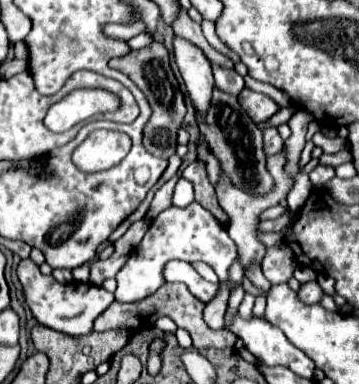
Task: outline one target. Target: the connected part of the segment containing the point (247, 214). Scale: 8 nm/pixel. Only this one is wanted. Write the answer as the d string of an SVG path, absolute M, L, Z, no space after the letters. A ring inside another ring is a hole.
M279 153L279 155L273 155L273 157L267 157L267 171L271 173L275 185L273 185L273 191L267 193L267 195L249 195L249 193L243 193L243 189L235 187L229 179L227 173L221 173L217 185L215 185L215 193L217 193L217 199L219 199L219 205L221 209L231 217L231 223L227 227L227 233L231 235L231 239L237 243L239 247L239 261L243 267L247 267L249 263L253 261L263 261L265 257L265 245L257 239L255 231L257 231L257 223L259 223L259 215L267 209L267 207L273 207L277 205L281 199L287 197L287 193L291 191L293 187L293 179L283 171L285 167L285 153Z

